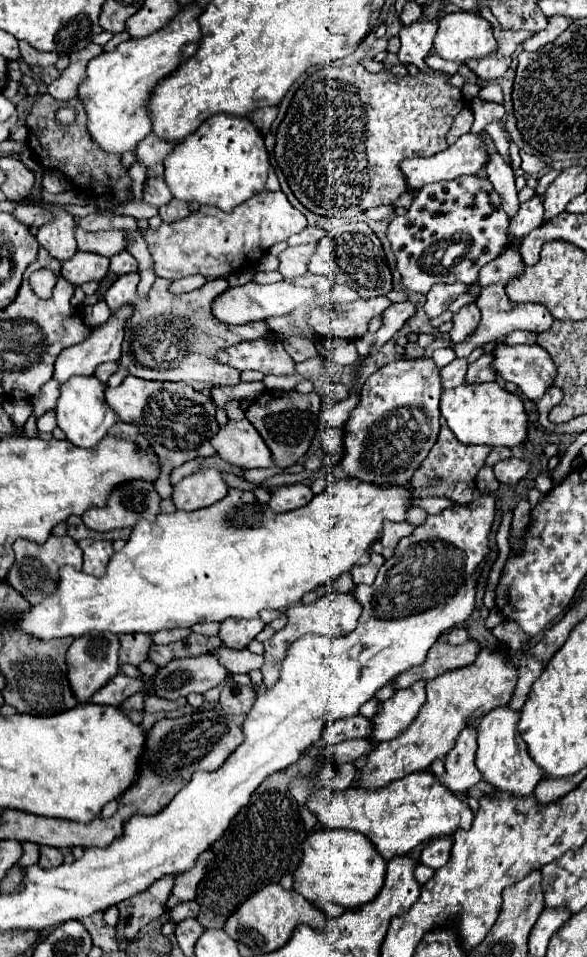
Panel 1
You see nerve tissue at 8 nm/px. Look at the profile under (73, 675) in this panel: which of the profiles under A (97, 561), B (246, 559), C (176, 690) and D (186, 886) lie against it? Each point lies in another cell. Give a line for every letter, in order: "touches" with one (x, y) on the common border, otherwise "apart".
A: apart
B: touches (97, 630)
C: apart
D: apart

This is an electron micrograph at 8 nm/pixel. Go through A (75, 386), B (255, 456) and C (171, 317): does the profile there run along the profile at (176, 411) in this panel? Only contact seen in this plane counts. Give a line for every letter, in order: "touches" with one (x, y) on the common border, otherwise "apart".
A: touches (109, 405)
B: touches (211, 439)
C: touches (154, 380)

